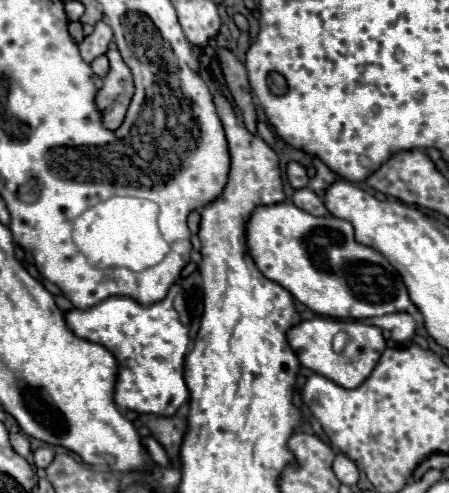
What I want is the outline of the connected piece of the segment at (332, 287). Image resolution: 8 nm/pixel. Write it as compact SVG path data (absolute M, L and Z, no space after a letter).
M293 202L257 206L247 224L247 248L253 256L255 266L261 274L279 286L283 286L295 300L305 304L319 316L339 318L339 320L361 320L373 316L385 316L393 312L415 312L417 308L409 300L407 288L401 282L397 270L373 248L363 246L353 236L353 226L347 220L335 216L309 216L301 212Z

